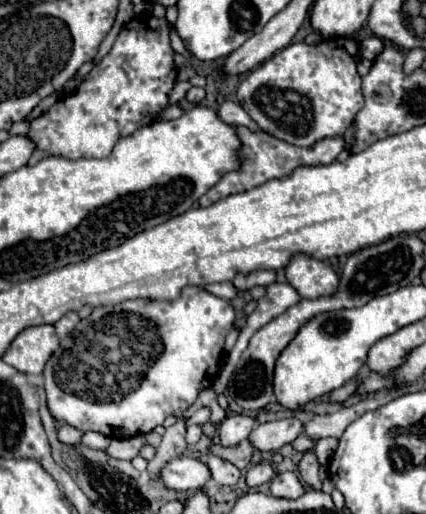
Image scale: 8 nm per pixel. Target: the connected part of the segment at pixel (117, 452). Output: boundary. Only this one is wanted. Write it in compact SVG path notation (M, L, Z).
M151 432L151 434L141 434L141 436L131 436L131 438L123 438L123 440L111 440L111 444L105 448L105 452L111 458L119 458L119 460L133 460L139 454L139 448L149 442L153 446L159 446L161 436Z

